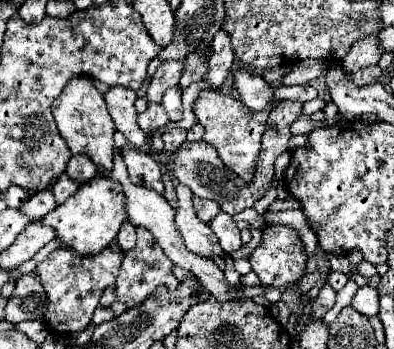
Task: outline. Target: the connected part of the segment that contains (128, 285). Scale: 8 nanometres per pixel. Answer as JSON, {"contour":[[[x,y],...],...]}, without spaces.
{"contour":[[[136,227],[136,247],[130,251],[124,251],[120,275],[114,285],[116,299],[122,301],[126,307],[136,307],[146,297],[150,297],[158,287],[166,287],[168,291],[176,291],[180,287],[180,281],[172,273],[170,259],[162,253],[162,249],[158,249],[158,243],[154,241],[154,237],[150,237],[150,231]]]}

